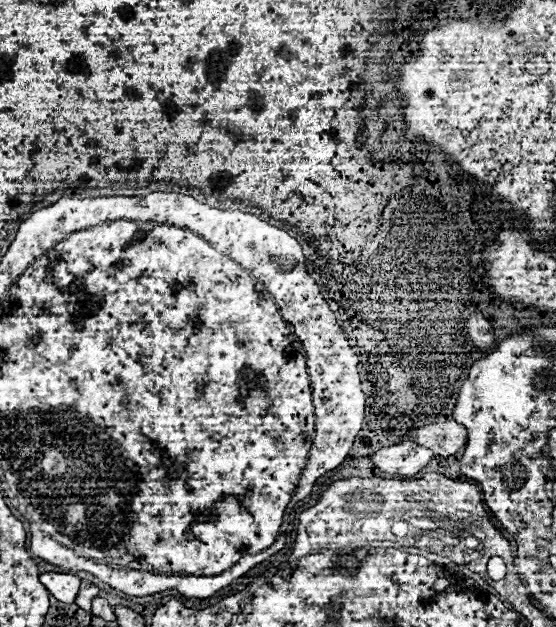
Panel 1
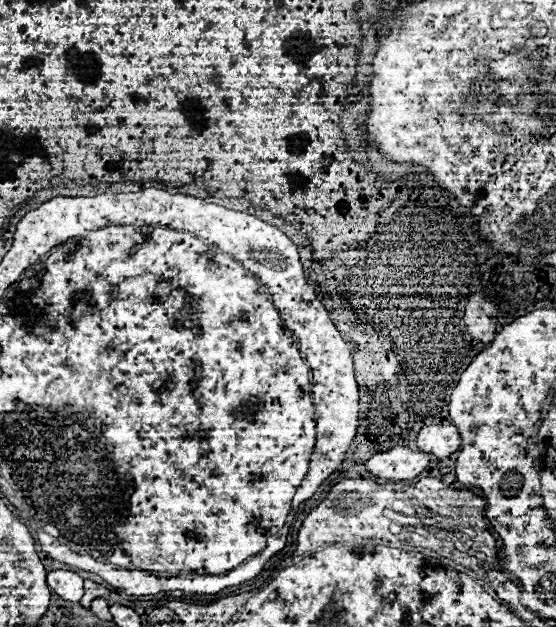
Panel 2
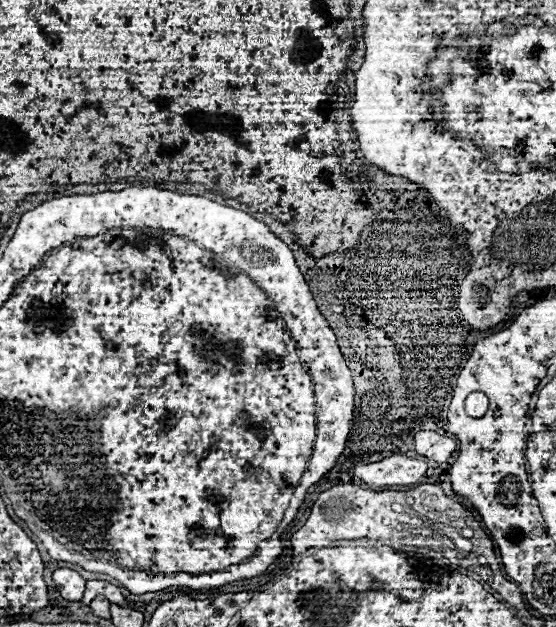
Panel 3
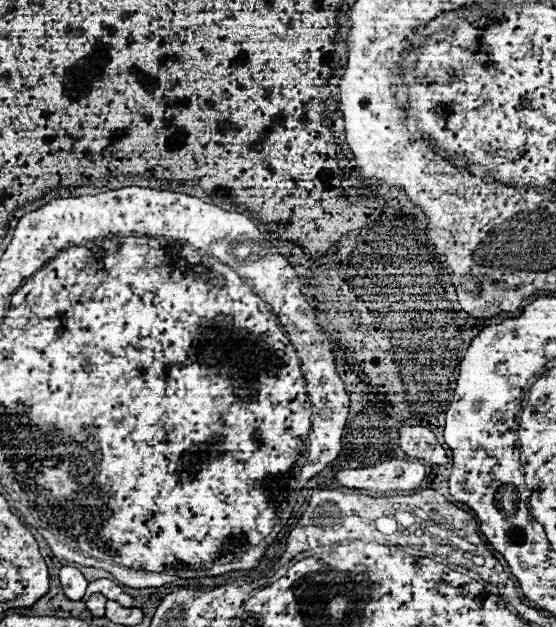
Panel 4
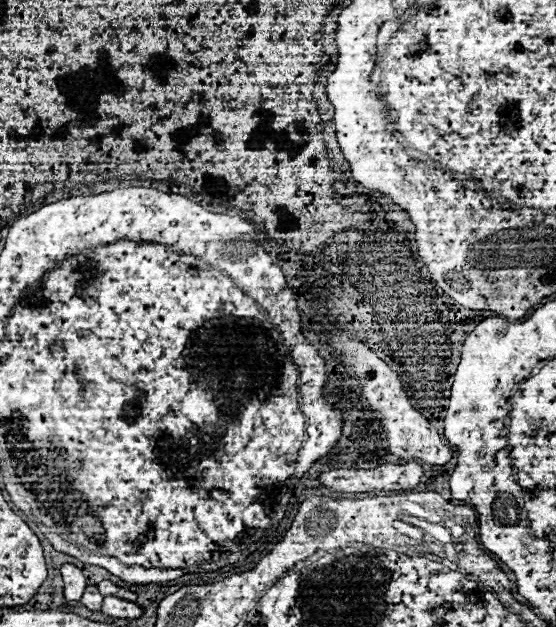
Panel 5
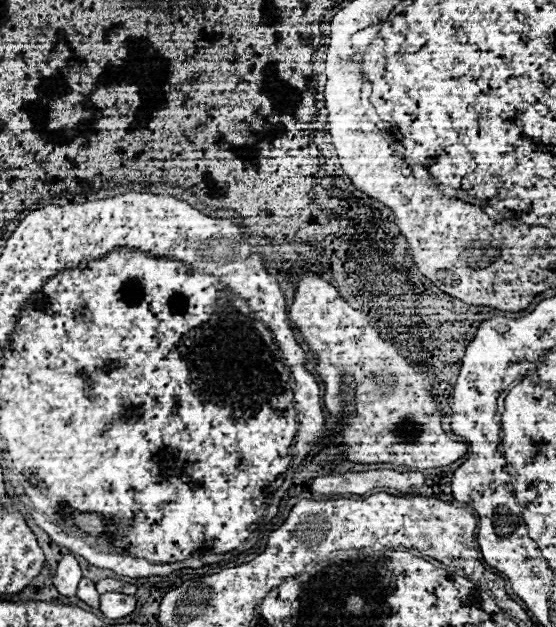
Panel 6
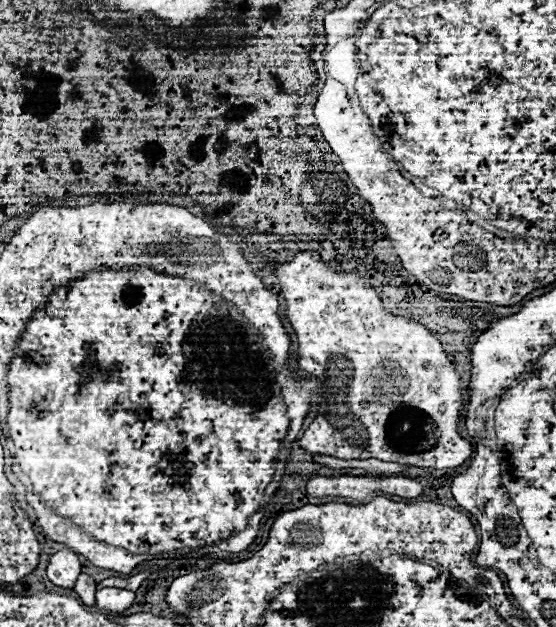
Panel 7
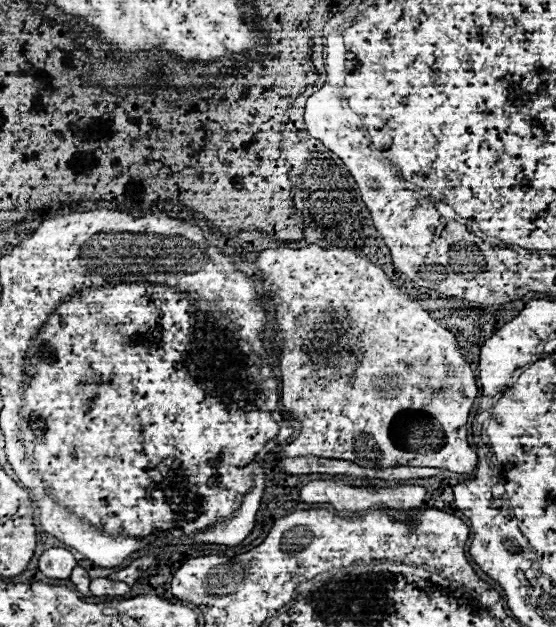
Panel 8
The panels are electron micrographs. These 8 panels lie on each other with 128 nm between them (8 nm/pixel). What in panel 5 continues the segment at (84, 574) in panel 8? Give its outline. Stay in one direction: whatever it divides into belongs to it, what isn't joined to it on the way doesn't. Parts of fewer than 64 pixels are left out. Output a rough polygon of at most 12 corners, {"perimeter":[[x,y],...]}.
{"perimeter":[[88,584],[80,602],[88,610],[100,610],[104,596]]}

